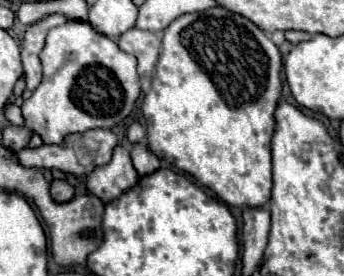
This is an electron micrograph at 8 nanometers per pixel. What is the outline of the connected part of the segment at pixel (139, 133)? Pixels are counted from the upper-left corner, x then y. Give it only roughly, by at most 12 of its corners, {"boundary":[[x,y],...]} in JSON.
{"boundary":[[133,121],[127,139],[129,143],[145,139],[145,127]]}

